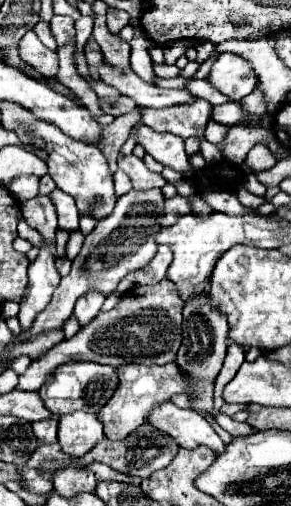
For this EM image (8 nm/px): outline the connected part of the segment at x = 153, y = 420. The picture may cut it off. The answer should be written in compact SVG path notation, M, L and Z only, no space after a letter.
M170 401L158 403L148 413L146 423L154 425L158 431L170 435L180 447L196 449L198 445L210 447L216 455L224 453L224 443L212 425L192 409L180 409Z

